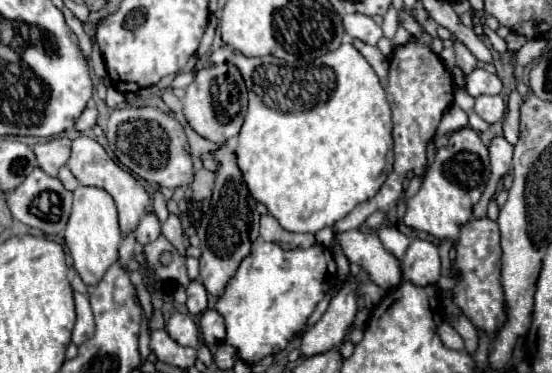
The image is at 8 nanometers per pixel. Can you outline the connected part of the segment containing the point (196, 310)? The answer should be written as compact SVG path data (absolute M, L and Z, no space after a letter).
M191 280L187 286L187 308L193 316L207 310L207 290L199 280Z

